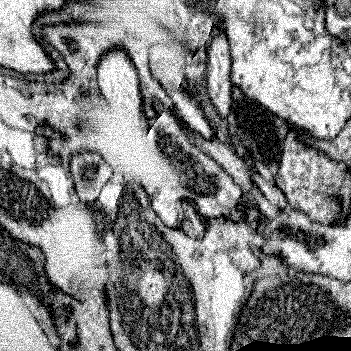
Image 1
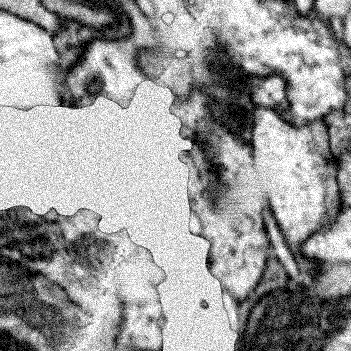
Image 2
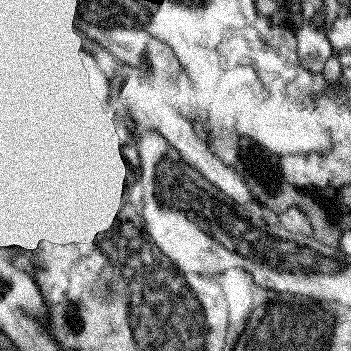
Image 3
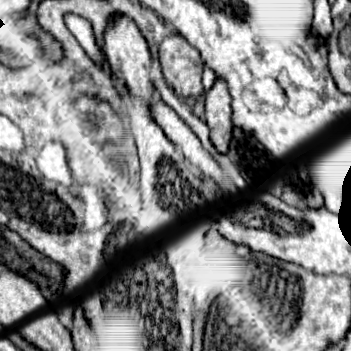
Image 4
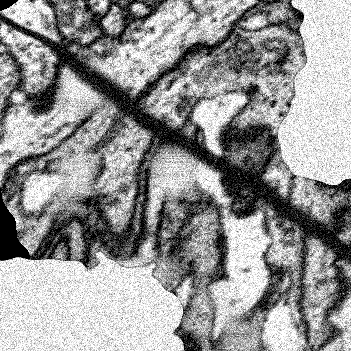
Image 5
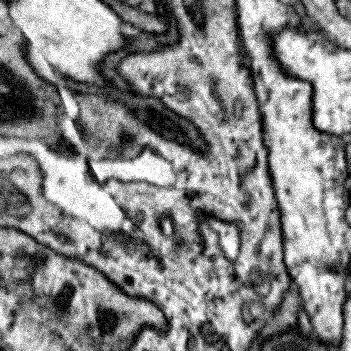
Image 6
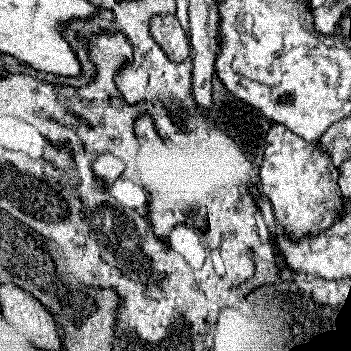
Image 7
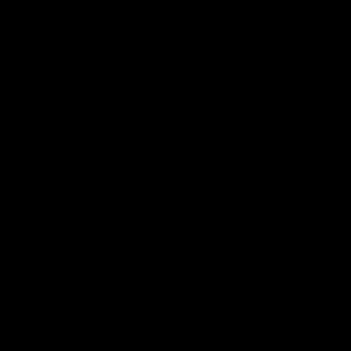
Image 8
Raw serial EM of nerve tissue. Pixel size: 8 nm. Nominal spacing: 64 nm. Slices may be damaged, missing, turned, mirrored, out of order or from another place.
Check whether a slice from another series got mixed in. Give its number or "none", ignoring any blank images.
none

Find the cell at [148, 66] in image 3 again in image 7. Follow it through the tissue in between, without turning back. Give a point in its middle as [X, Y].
[166, 31]

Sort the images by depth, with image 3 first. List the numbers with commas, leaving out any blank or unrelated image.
3, 4, 1, 7, 2, 6, 5

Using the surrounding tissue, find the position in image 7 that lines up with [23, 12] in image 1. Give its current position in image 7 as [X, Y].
[39, 9]

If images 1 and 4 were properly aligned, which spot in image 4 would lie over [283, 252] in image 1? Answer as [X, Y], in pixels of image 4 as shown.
[251, 234]

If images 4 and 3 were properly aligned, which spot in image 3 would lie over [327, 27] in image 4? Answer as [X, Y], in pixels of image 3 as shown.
[295, 11]

